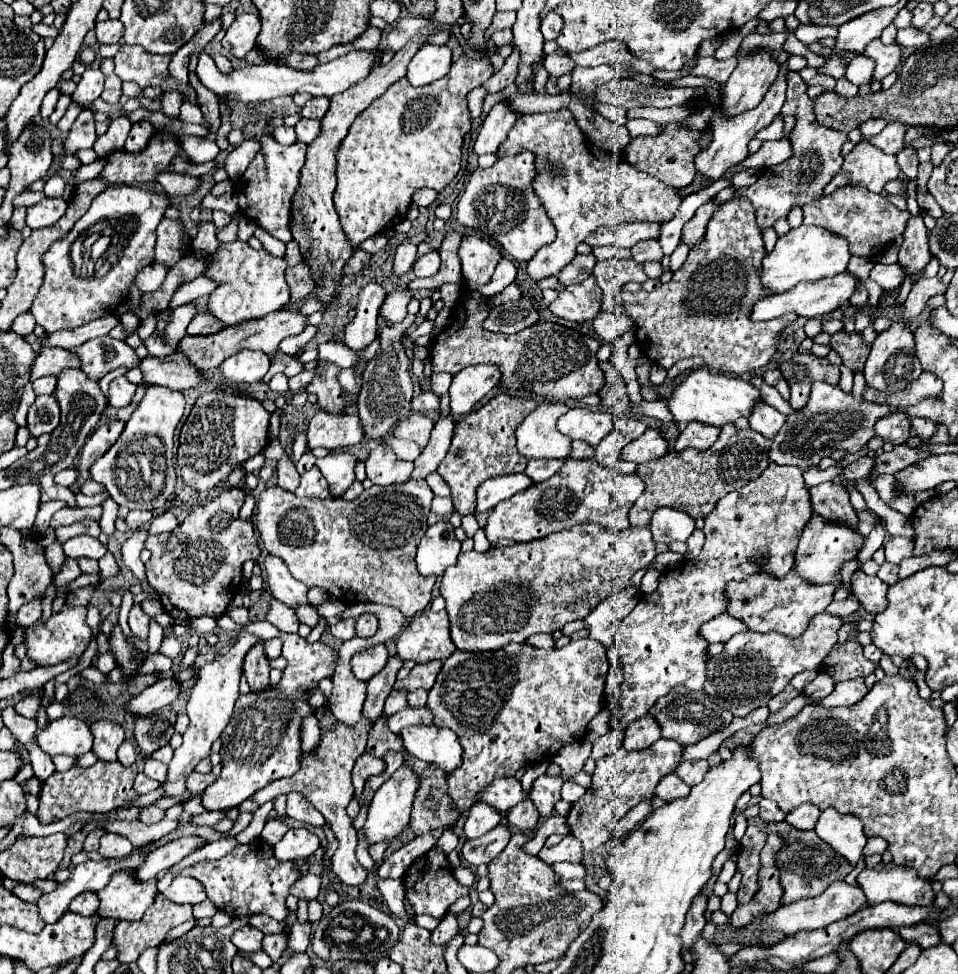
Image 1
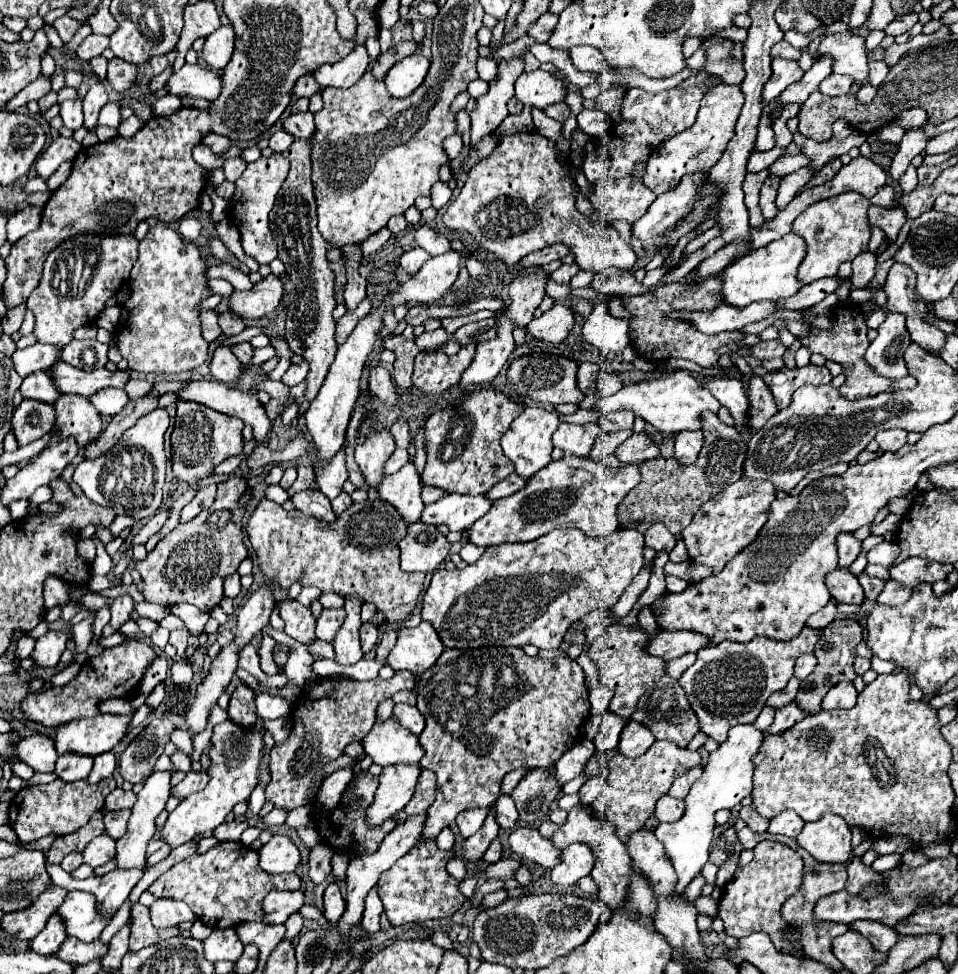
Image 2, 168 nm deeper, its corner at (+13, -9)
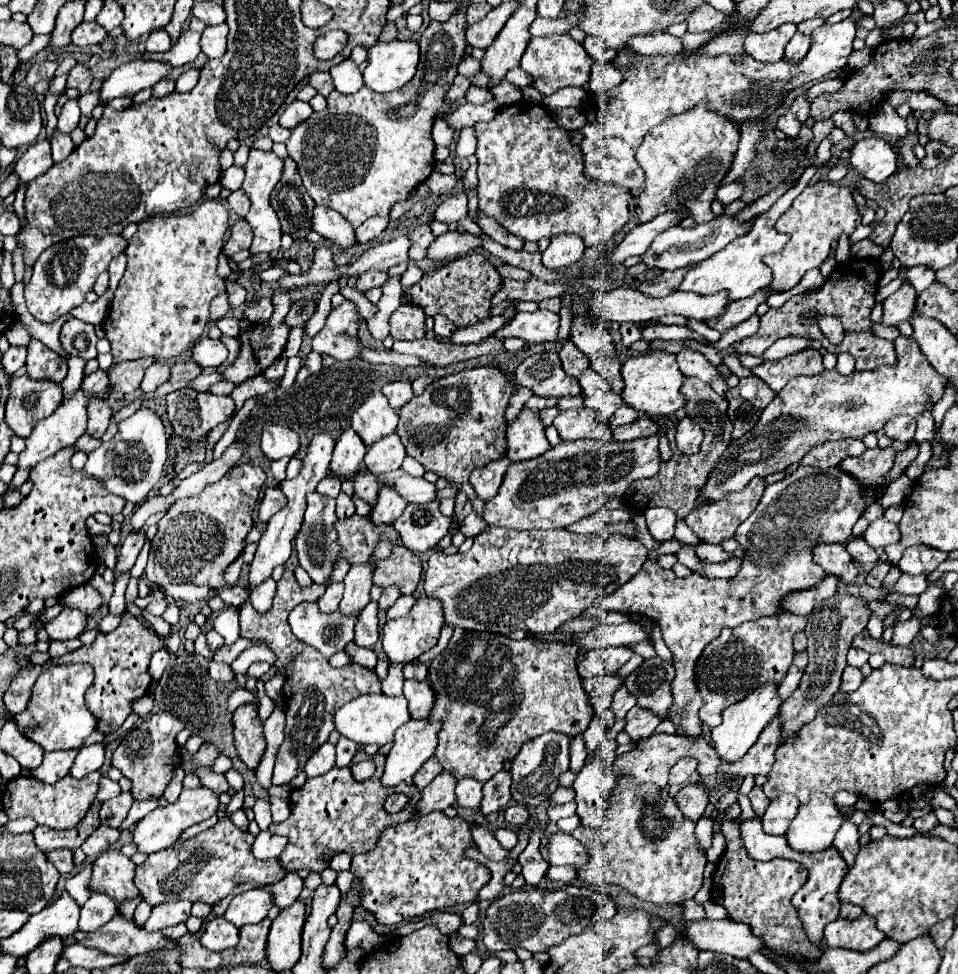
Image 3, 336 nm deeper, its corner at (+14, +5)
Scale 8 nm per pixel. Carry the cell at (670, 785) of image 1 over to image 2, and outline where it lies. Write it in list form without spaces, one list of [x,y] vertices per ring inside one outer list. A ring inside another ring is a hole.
[[[665,794],[665,796],[657,802],[655,818],[657,818],[659,822],[677,822],[683,812],[685,812],[685,802],[683,802],[683,800],[677,800],[677,798],[669,796],[669,794]]]

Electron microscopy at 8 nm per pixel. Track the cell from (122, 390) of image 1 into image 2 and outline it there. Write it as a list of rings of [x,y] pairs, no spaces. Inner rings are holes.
[[[105,388],[105,390],[99,390],[95,392],[91,398],[91,404],[97,408],[97,412],[101,416],[115,416],[117,412],[123,410],[123,406],[129,402],[125,390],[119,390],[119,388]]]

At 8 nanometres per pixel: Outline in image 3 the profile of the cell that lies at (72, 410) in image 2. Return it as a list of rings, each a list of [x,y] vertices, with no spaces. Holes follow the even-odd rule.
[[[90,400],[88,402],[88,428],[86,432],[94,438],[102,438],[112,418],[112,410],[104,400]]]

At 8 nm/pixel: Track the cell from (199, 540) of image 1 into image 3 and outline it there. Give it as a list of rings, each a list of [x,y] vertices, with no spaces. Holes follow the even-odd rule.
[[[252,464],[232,466],[216,484],[204,488],[202,494],[178,500],[158,522],[158,532],[152,538],[146,578],[150,584],[198,584],[210,588],[226,588],[224,570],[234,562],[242,548],[244,538],[252,528],[252,510],[258,492],[266,480],[262,468]]]

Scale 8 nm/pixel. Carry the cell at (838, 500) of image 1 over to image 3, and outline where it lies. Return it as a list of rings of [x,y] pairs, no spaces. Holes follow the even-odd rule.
[[[856,536],[856,538],[850,538],[846,544],[846,550],[848,554],[856,560],[856,562],[862,562],[862,564],[874,564],[878,560],[878,554],[874,548],[868,546],[868,542],[862,538],[862,536]]]

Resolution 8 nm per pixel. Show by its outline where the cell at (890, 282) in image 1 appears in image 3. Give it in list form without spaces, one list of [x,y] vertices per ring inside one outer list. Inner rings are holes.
[[[762,288],[760,292],[756,292],[756,294],[750,296],[750,298],[734,300],[734,302],[732,302],[732,308],[728,308],[728,312],[724,312],[724,316],[720,316],[720,320],[706,320],[706,324],[712,326],[712,328],[716,328],[718,332],[724,332],[724,330],[728,330],[728,328],[744,322],[746,318],[750,318],[750,316],[756,312],[758,304],[766,302],[766,300],[770,298],[770,294],[774,294],[774,292]]]

